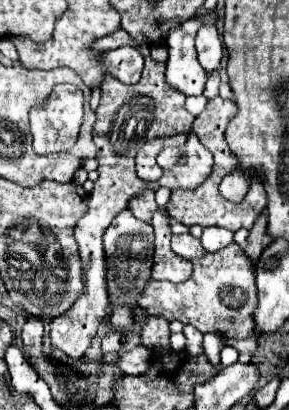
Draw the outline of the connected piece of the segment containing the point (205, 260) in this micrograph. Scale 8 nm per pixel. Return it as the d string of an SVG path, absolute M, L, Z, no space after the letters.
M181 234L171 238L171 250L193 264L193 274L187 282L181 284L149 282L143 296L139 298L139 306L151 316L161 316L167 322L179 320L183 324L191 324L203 334L213 332L221 338L247 338L251 334L251 328L255 328L253 312L257 288L253 265L240 246L234 242L219 252L207 252L201 246L199 238Z

